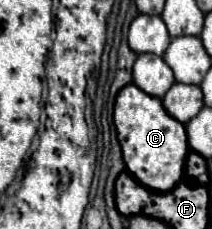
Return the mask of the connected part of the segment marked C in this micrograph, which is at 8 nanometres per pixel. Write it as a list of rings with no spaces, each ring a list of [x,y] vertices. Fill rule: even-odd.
[[[127,84],[115,98],[113,120],[117,128],[117,140],[123,150],[123,162],[129,174],[145,188],[167,192],[177,186],[183,176],[183,164],[187,158],[187,134],[185,126],[167,116],[159,98],[153,98],[139,90],[135,84]]]

